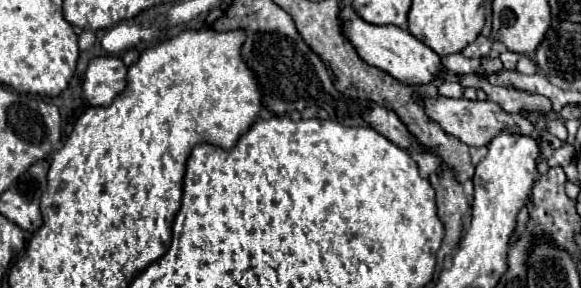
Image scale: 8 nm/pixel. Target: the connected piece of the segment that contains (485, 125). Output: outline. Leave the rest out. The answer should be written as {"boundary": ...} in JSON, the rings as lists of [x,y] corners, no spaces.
{"boundary":[[[424,96],[424,104],[422,104],[426,116],[430,120],[434,120],[446,134],[456,136],[458,140],[462,140],[466,146],[484,146],[490,142],[490,138],[494,138],[494,134],[498,134],[498,130],[506,128],[506,130],[514,130],[514,132],[524,132],[524,134],[532,134],[534,124],[530,124],[528,120],[524,120],[518,114],[510,114],[504,112],[496,102],[472,102],[466,98],[454,100],[454,98],[446,98],[446,96]]]}

